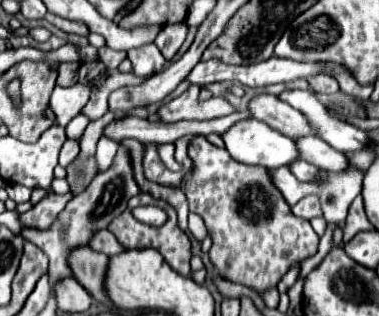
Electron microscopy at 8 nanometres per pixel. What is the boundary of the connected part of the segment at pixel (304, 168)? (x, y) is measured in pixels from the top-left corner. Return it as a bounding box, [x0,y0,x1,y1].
[289,161,317,181]

